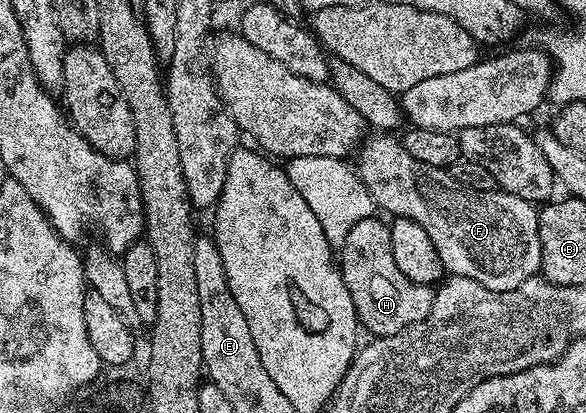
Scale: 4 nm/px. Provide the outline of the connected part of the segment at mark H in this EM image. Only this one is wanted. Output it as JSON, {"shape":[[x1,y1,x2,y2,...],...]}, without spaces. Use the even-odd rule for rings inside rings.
{"shape":[[377,215,369,216,348,230,348,238,344,238,340,246,340,267,344,286,348,286,348,294,352,294,352,306,358,315,359,325,381,338,428,318,434,294,428,294,431,285,412,282,400,274,396,258,392,258,389,223,378,219]]}

